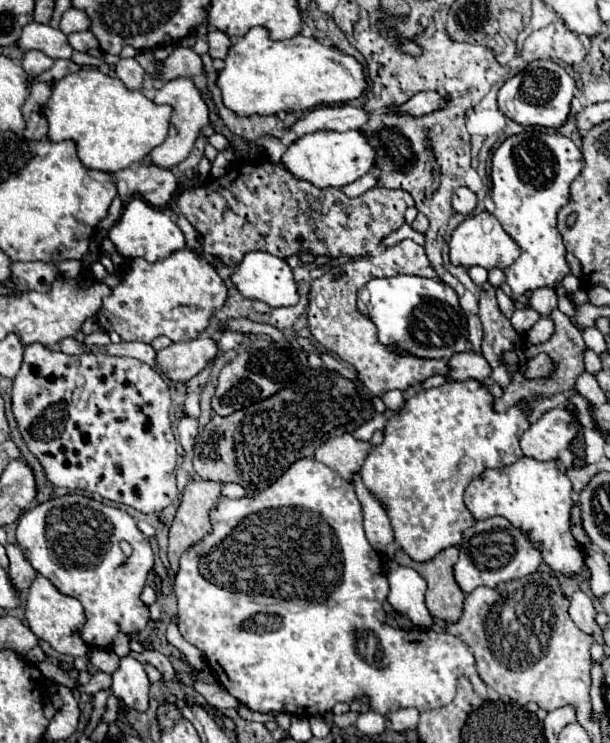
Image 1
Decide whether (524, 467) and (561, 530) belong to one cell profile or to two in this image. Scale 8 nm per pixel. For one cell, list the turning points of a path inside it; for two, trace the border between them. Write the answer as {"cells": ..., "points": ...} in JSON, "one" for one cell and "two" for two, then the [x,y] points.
{"cells":"one","points":[[561,529]]}

